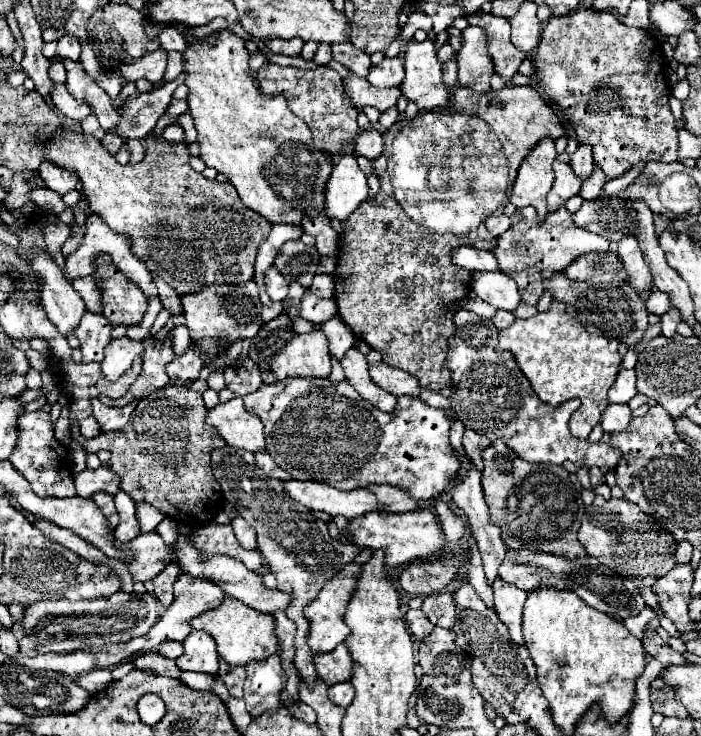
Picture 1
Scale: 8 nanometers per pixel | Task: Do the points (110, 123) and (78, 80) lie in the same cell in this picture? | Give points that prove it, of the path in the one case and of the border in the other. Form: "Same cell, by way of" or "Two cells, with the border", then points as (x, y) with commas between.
Same cell, by way of (96, 100)

